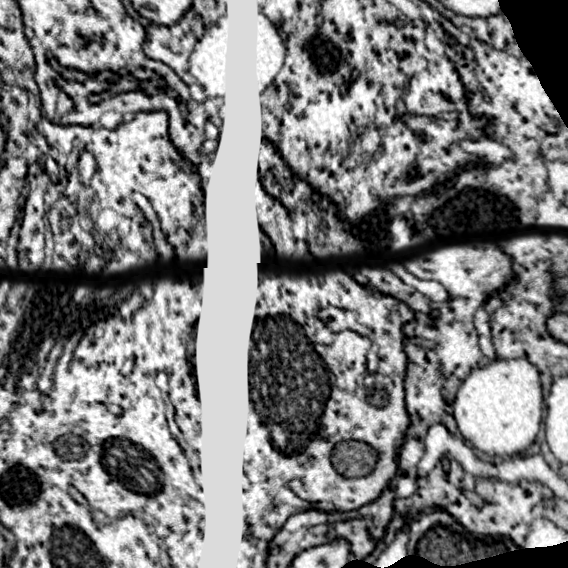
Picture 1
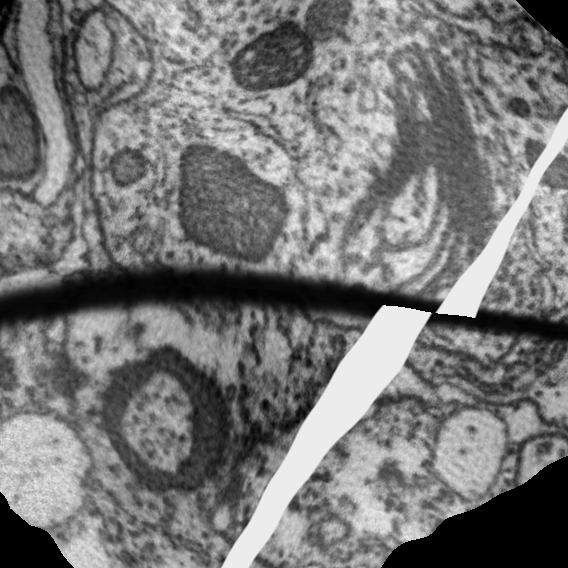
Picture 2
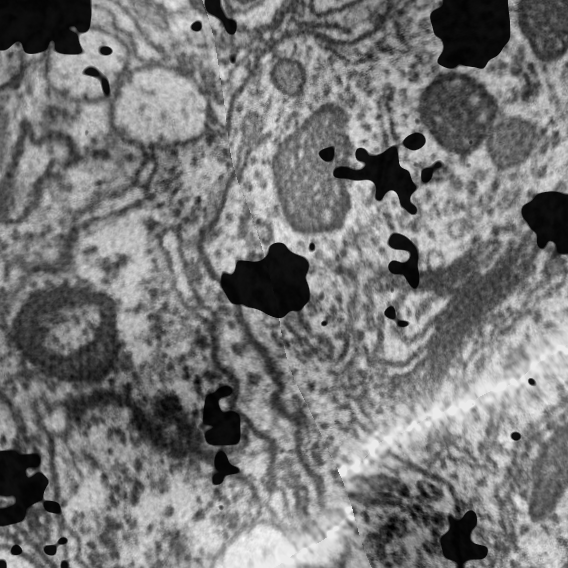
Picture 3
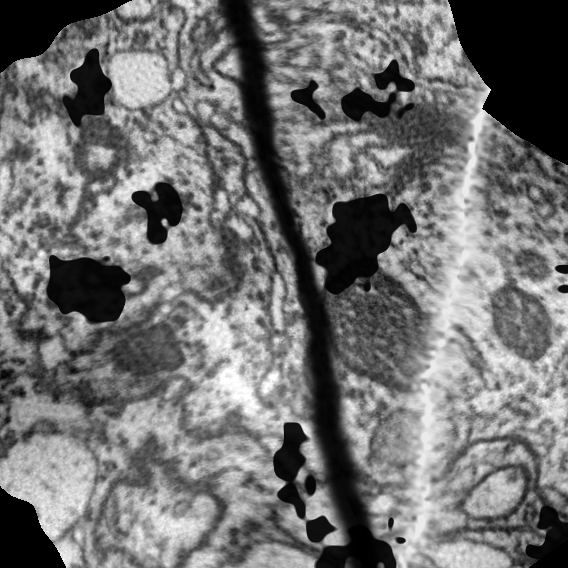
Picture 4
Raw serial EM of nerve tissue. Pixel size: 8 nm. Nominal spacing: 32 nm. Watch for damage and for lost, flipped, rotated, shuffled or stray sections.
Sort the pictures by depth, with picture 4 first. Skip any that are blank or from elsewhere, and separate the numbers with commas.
4, 1, 3, 2

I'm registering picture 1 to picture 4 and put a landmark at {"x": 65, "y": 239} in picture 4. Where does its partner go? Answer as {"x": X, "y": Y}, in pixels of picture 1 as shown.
{"x": 402, "y": 88}

